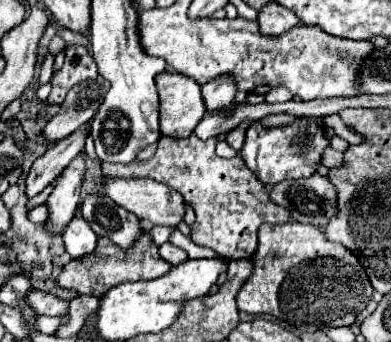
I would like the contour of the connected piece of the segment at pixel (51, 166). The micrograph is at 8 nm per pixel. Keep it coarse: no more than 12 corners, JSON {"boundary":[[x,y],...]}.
{"boundary":[[91,121],[49,147],[27,175],[35,197],[83,151]]}

